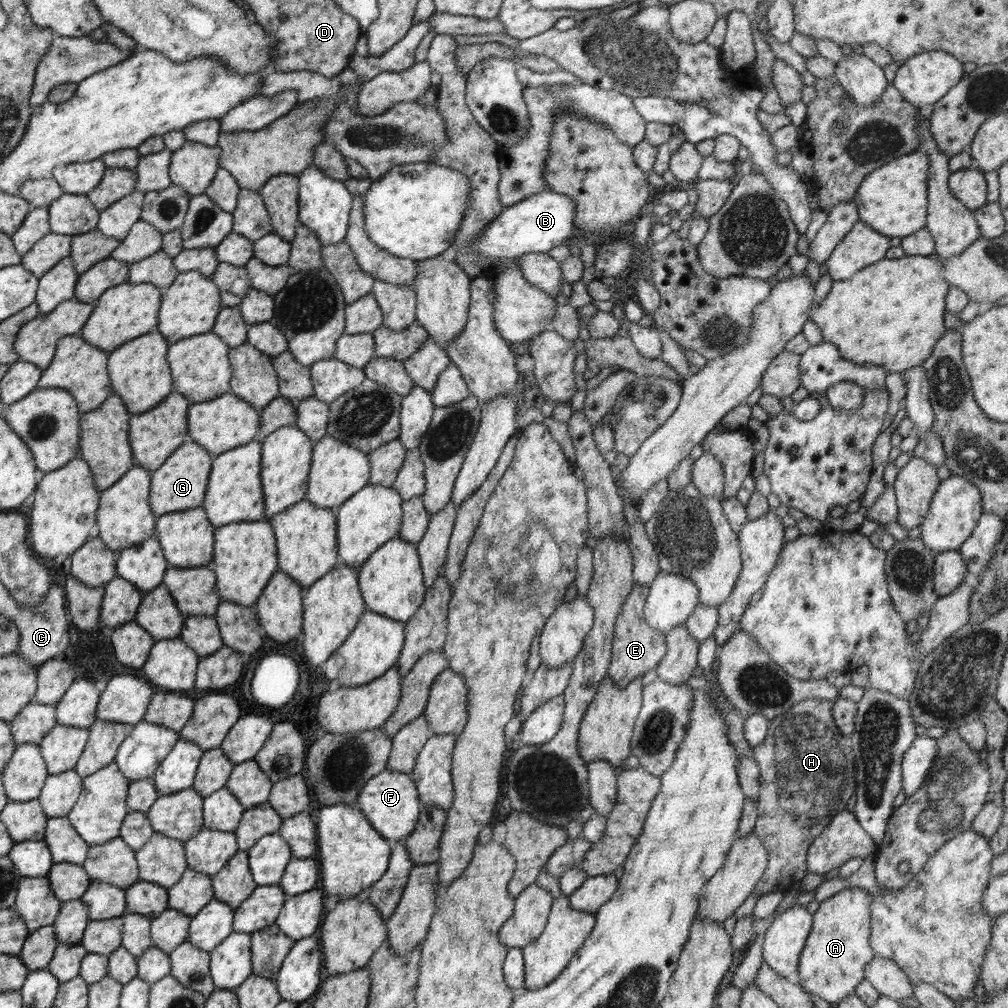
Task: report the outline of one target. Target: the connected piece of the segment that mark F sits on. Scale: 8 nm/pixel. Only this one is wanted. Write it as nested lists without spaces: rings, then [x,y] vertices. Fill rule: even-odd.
[[[384,769],[370,778],[360,789],[356,807],[359,808],[368,822],[382,834],[386,841],[402,842],[416,828],[421,809],[421,802],[410,773]]]

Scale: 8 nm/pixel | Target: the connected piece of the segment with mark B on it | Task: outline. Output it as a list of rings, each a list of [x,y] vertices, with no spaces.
[[[542,191],[505,210],[481,232],[473,244],[473,252],[489,258],[514,258],[526,253],[548,253],[574,237],[575,202],[565,194]]]

